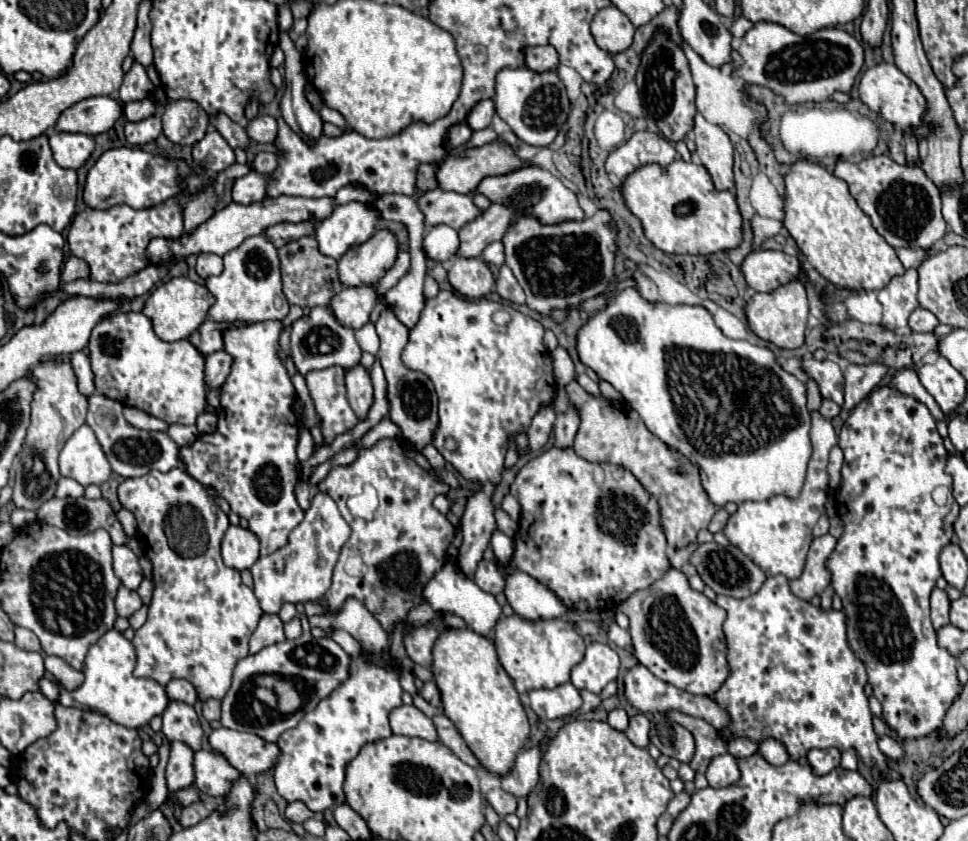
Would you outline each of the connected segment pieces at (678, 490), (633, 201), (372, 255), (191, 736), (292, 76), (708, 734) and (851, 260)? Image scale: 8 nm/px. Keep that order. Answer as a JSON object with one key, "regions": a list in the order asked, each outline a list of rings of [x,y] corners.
{"regions":[[[[578,382],[564,386],[570,406],[580,414],[580,428],[572,450],[586,458],[588,462],[608,462],[620,464],[630,470],[636,480],[652,494],[660,504],[660,520],[668,544],[680,548],[680,544],[690,544],[696,540],[700,528],[706,528],[712,520],[716,506],[710,502],[706,490],[700,484],[700,474],[688,458],[680,452],[670,450],[660,438],[656,438],[640,420],[636,410],[632,410],[624,400],[610,400],[604,396],[592,396]]],[[[676,160],[666,170],[656,164],[632,172],[622,194],[634,216],[640,218],[646,238],[668,254],[708,256],[738,248],[742,242],[742,216],[732,190],[718,192],[702,164]]],[[[390,230],[374,232],[366,242],[352,246],[340,260],[338,272],[344,286],[376,284],[396,262],[398,240]]],[[[170,702],[168,710],[162,714],[164,724],[162,732],[170,742],[180,740],[186,742],[192,750],[200,750],[202,746],[202,726],[198,720],[198,714],[192,706],[184,702]]],[[[280,32],[280,48],[284,50],[286,56],[286,92],[280,104],[280,112],[284,122],[304,138],[304,142],[312,144],[322,136],[322,118],[312,110],[304,96],[304,86],[306,86],[306,74],[302,68],[302,58],[300,52],[294,48],[290,32]]],[[[666,710],[664,716],[672,722],[678,722],[682,724],[684,728],[688,728],[696,740],[696,754],[690,762],[690,768],[694,772],[706,772],[708,768],[708,762],[714,758],[714,756],[720,756],[720,754],[726,754],[728,752],[728,746],[726,742],[718,736],[716,728],[700,718],[694,718],[694,716],[688,716],[684,712],[678,712],[678,710]]],[[[796,162],[792,164],[790,172],[784,176],[786,182],[786,200],[784,200],[784,226],[796,240],[798,248],[806,256],[806,260],[818,270],[822,278],[832,282],[838,288],[846,290],[882,290],[894,276],[900,276],[906,272],[902,262],[898,260],[894,248],[874,230],[870,218],[858,208],[856,200],[848,192],[848,184],[834,174],[826,172],[820,164],[814,162]]]]}

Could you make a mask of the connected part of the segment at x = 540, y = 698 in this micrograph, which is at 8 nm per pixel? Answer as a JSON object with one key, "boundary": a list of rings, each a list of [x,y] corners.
{"boundary":[[[572,682],[560,684],[552,690],[532,690],[528,694],[530,708],[540,716],[540,720],[554,720],[574,714],[582,706],[582,698]]]}

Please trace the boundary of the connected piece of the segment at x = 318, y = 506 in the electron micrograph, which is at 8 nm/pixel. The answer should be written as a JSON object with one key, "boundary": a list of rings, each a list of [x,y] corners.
{"boundary":[[[324,492],[316,494],[304,520],[290,532],[290,542],[268,556],[260,556],[250,568],[260,608],[266,614],[278,614],[284,602],[318,602],[332,584],[332,570],[348,536],[350,526],[340,516],[336,502]]]}

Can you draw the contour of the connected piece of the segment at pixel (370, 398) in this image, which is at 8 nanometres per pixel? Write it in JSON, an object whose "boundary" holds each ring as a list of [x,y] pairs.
{"boundary":[[[360,364],[346,372],[346,388],[348,388],[348,402],[356,412],[358,420],[366,420],[370,406],[374,404],[374,390],[370,382],[370,374]]]}

